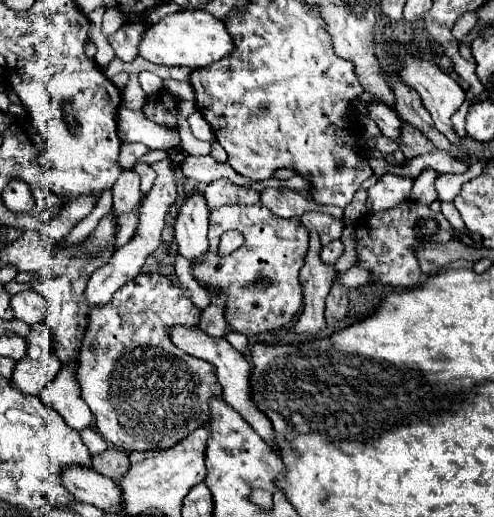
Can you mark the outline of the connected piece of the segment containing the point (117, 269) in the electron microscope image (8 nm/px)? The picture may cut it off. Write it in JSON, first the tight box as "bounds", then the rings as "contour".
{"bounds":[85,159,177,307],"contour":[[[165,159],[165,161],[159,161],[153,165],[155,173],[157,173],[157,179],[155,179],[155,185],[153,189],[147,193],[147,197],[143,199],[141,203],[141,215],[139,215],[139,225],[137,225],[137,231],[135,231],[135,237],[131,237],[131,241],[123,247],[119,247],[113,255],[111,255],[111,261],[107,261],[107,265],[99,267],[91,279],[89,279],[89,285],[87,285],[87,291],[85,291],[85,301],[89,307],[97,307],[97,305],[105,305],[113,293],[125,285],[127,281],[135,279],[139,273],[141,273],[141,267],[145,265],[145,259],[157,251],[157,247],[161,245],[161,233],[165,229],[165,217],[169,213],[169,207],[175,203],[177,199],[177,187],[175,187],[175,179],[173,179],[173,171],[171,171],[171,161]]]}

